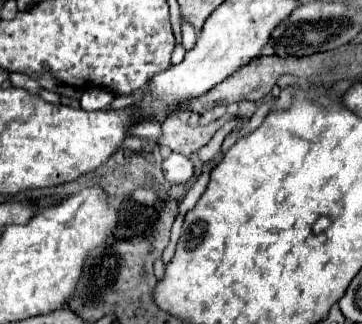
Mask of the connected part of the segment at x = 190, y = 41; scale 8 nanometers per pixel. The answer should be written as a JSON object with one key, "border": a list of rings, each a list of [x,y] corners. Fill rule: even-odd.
{"border":[[[180,19],[180,25],[182,25],[182,45],[186,49],[192,49],[196,43],[196,31],[192,29],[192,25],[186,25],[184,19]]]}

